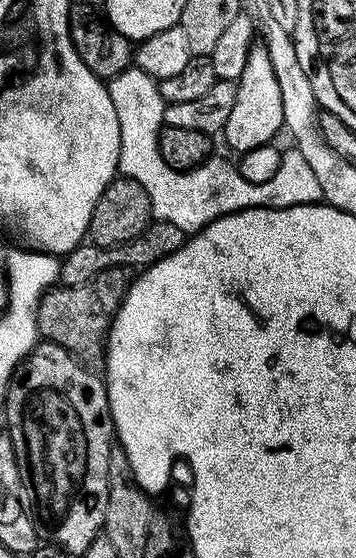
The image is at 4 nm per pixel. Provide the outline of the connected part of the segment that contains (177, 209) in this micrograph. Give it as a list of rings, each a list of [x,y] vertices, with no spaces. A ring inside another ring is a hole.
[[[131,66],[108,81],[115,118],[119,118],[119,162],[117,171],[147,190],[153,214],[179,226],[186,234],[197,232],[215,222],[220,216],[241,212],[245,208],[286,208],[300,204],[316,204],[321,200],[319,182],[311,165],[296,150],[281,153],[279,170],[267,182],[247,182],[239,174],[236,163],[210,158],[189,172],[179,172],[167,166],[159,154],[159,134],[165,124],[165,100],[161,97],[159,81],[143,70]]]

